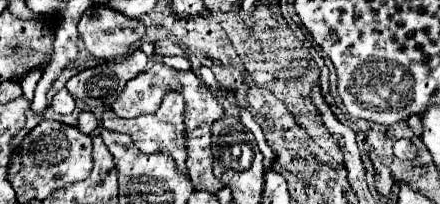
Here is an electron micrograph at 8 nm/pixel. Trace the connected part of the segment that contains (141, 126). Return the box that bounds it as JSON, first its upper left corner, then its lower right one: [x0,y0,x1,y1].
[101,90,189,174]

